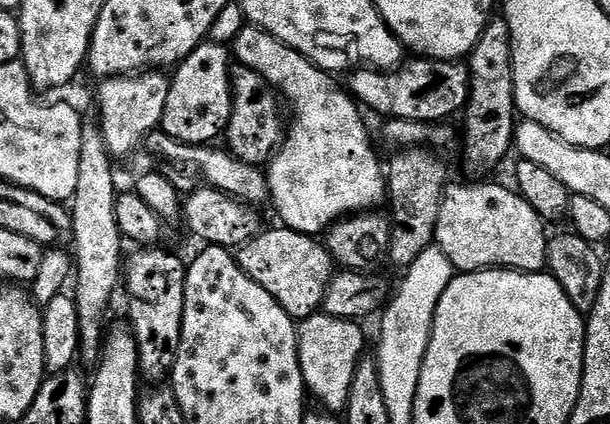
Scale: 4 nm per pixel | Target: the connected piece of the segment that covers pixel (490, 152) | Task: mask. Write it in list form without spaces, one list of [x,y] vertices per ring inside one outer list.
[[[506,20],[487,21],[477,46],[469,57],[469,87],[467,103],[461,113],[461,144],[463,140],[463,168],[479,178],[482,172],[491,172],[513,148],[513,131],[517,123],[513,66],[511,65],[511,31]]]

